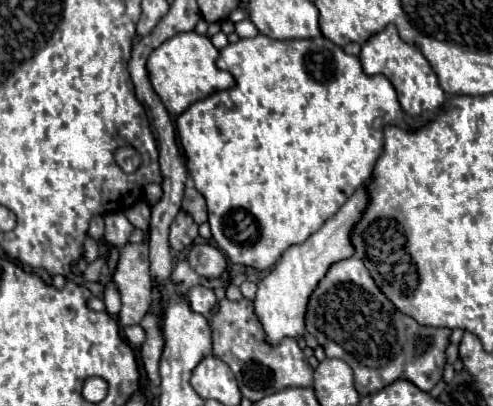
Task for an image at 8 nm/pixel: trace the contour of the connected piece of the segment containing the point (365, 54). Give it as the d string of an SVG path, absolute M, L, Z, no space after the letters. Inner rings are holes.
M389 24L383 32L369 38L365 42L365 46L361 48L359 58L361 58L365 74L369 74L369 76L383 74L391 80L391 84L397 90L397 96L399 96L399 102L401 102L401 108L405 110L405 114L409 114L409 116L433 114L443 106L445 92L441 90L431 64L425 60L425 56L415 46L411 46L399 38L397 28L393 24Z

